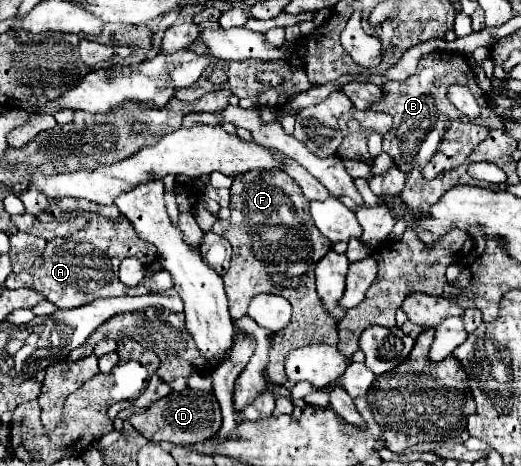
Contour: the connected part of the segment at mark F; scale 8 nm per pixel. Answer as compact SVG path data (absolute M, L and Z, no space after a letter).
M280 170L248 172L236 176L230 188L230 220L218 220L214 232L232 244L230 270L224 276L226 296L230 302L230 314L238 320L248 308L254 294L280 294L292 304L290 324L274 336L270 348L268 376L286 384L284 360L286 356L308 344L336 344L336 320L328 316L320 304L314 284L314 264L332 250L332 242L326 240L312 222L310 206L294 180Z

